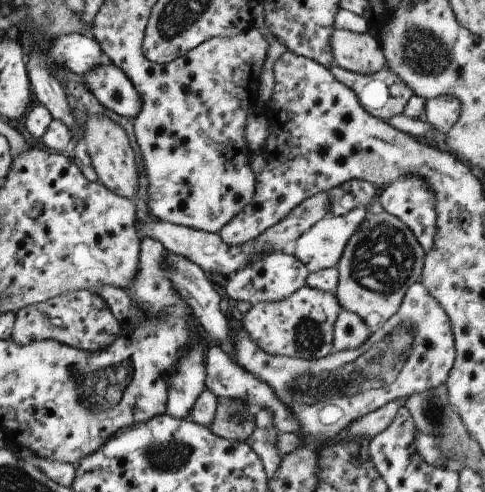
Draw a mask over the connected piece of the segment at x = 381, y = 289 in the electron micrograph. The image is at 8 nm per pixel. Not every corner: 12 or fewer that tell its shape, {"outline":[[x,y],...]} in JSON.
{"outline":[[368,211],[335,297],[371,333],[420,281],[425,255],[397,216]]}

